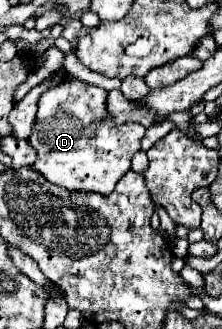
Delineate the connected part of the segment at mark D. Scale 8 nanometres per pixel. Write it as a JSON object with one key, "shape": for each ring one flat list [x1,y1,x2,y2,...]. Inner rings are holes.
{"shape":[[70,77,40,97,34,133,30,135,30,143,38,151,38,159,32,167,38,169,38,173,42,173,50,183,68,191,94,191,110,195,120,177,130,169,130,159,140,149,146,129,140,123,116,127,106,113,107,94,102,88],[100,117,106,121,96,127,93,122]]}

